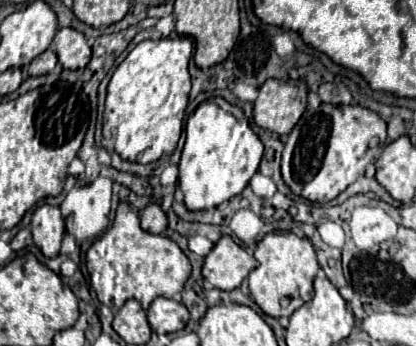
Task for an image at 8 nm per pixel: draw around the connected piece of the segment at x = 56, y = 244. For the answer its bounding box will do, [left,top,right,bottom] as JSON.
[31,205,65,257]

